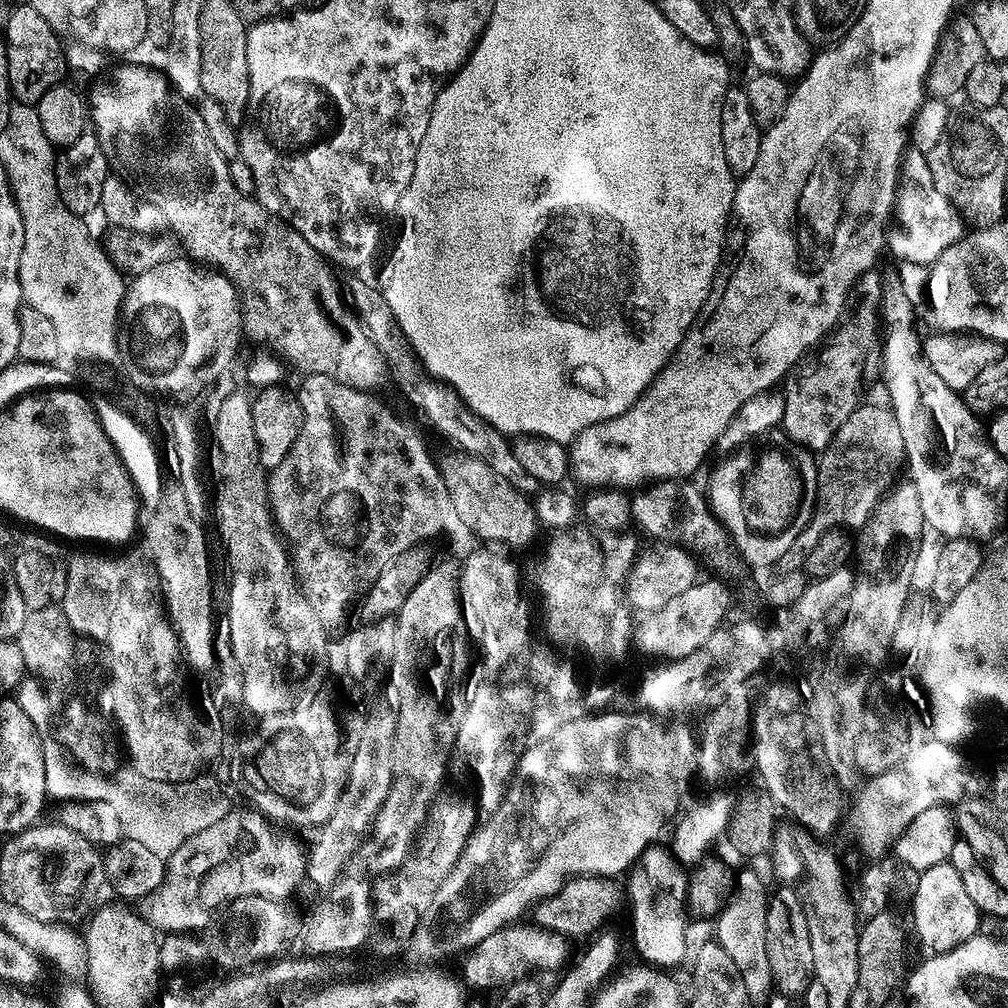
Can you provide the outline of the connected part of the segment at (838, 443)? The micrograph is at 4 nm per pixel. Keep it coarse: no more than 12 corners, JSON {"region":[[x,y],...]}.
{"region":[[861,403],[819,453],[784,572],[863,528],[906,464],[891,407]]}

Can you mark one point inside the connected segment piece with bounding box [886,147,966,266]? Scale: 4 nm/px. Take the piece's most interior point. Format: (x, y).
(925, 223)

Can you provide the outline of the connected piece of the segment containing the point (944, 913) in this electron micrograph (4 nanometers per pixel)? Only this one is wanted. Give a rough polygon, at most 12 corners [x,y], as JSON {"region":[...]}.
{"region":[[952,864],[915,877],[925,953],[977,935],[982,918]]}

